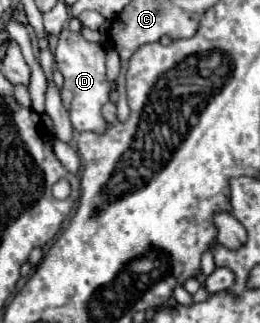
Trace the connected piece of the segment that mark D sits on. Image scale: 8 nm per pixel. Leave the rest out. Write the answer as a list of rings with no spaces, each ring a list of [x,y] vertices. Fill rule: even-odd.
[[[62,29],[56,45],[54,45],[56,69],[60,65],[60,73],[64,75],[64,85],[60,89],[62,103],[70,113],[70,121],[76,131],[96,131],[102,133],[106,123],[102,119],[102,105],[110,101],[110,93],[116,89],[114,81],[106,77],[106,49],[100,43],[88,41],[80,31]]]

